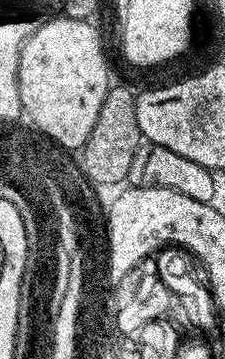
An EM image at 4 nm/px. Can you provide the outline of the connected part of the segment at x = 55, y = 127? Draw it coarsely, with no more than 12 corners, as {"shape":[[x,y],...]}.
{"shape":[[48,18],[17,64],[24,111],[68,144],[93,133],[107,55],[91,21]]}

